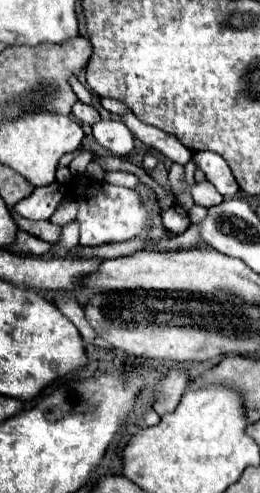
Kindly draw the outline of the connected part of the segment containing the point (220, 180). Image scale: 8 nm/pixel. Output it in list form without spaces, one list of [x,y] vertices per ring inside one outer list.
[[[196,152],[192,160],[206,174],[206,180],[210,180],[224,198],[236,196],[240,188],[230,172],[230,166],[226,166],[226,160],[222,156],[212,154],[212,152]]]

